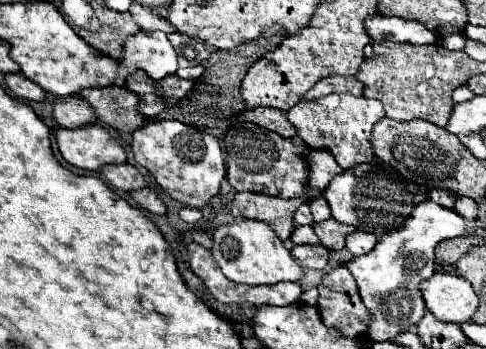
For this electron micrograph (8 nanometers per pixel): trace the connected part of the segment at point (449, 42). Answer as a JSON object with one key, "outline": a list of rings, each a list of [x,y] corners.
{"outline":[[[464,32],[451,34],[443,39],[442,46],[450,50],[463,50],[465,47],[467,36]]]}

